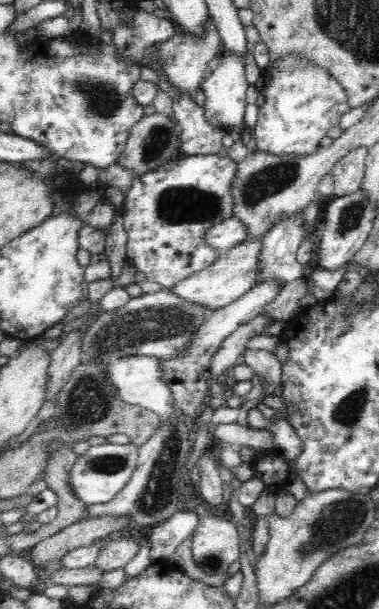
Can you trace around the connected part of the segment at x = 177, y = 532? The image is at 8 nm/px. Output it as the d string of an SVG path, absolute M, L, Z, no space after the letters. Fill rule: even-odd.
M177 509L168 520L154 525L146 542L150 546L151 562L171 560L178 545L194 532L197 524L196 511Z

